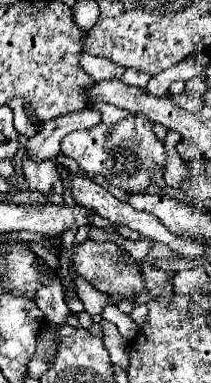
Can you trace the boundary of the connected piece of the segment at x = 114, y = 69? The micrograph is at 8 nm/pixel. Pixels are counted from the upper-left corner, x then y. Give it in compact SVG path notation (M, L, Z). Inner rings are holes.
M84 54L82 56L82 68L88 76L92 76L96 82L98 80L112 80L112 78L120 78L126 68L120 64L114 64L112 60L104 58L104 56L92 56L92 54Z

